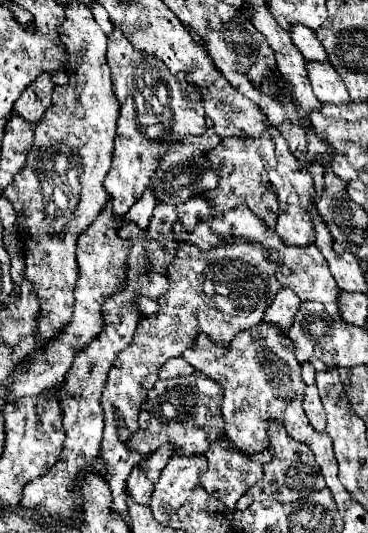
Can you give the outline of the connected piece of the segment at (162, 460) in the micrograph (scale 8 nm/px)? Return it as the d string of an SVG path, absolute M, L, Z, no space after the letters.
M163 444L161 448L157 448L157 452L153 452L147 460L143 460L143 462L141 462L141 466L145 468L145 474L149 476L149 480L153 480L153 482L155 482L155 480L159 478L161 470L165 468L167 460L169 460L173 454L175 454L173 444Z

